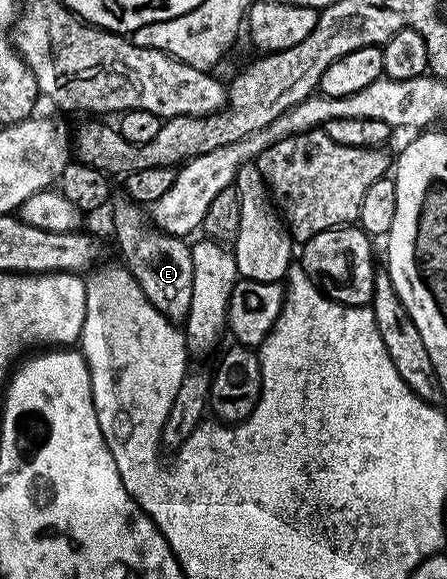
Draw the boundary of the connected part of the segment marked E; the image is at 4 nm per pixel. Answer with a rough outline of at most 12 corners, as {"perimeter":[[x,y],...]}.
{"perimeter":[[113,207],[120,262],[158,313],[184,324],[192,246],[151,225]]}

